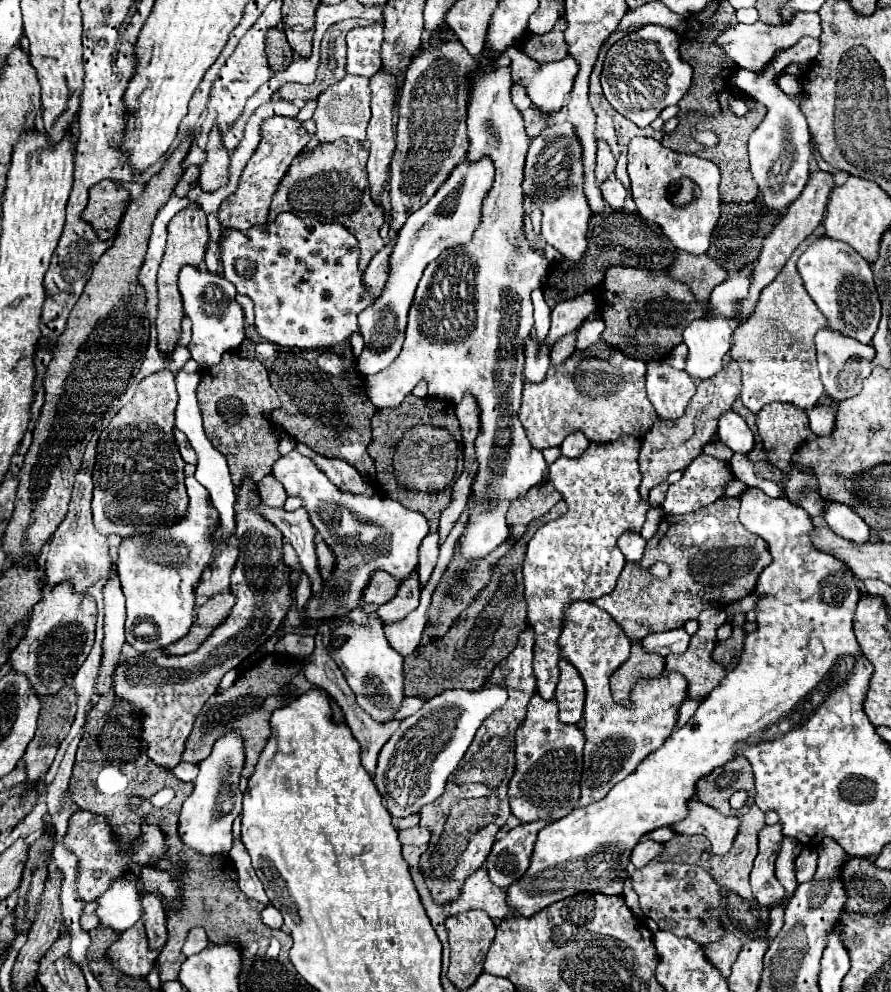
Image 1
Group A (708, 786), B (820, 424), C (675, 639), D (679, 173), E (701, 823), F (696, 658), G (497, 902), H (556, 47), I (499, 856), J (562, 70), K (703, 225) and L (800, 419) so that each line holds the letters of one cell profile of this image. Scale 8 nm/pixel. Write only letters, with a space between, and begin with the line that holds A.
A
B
C
D K
E
F
G
H
I
J
L

